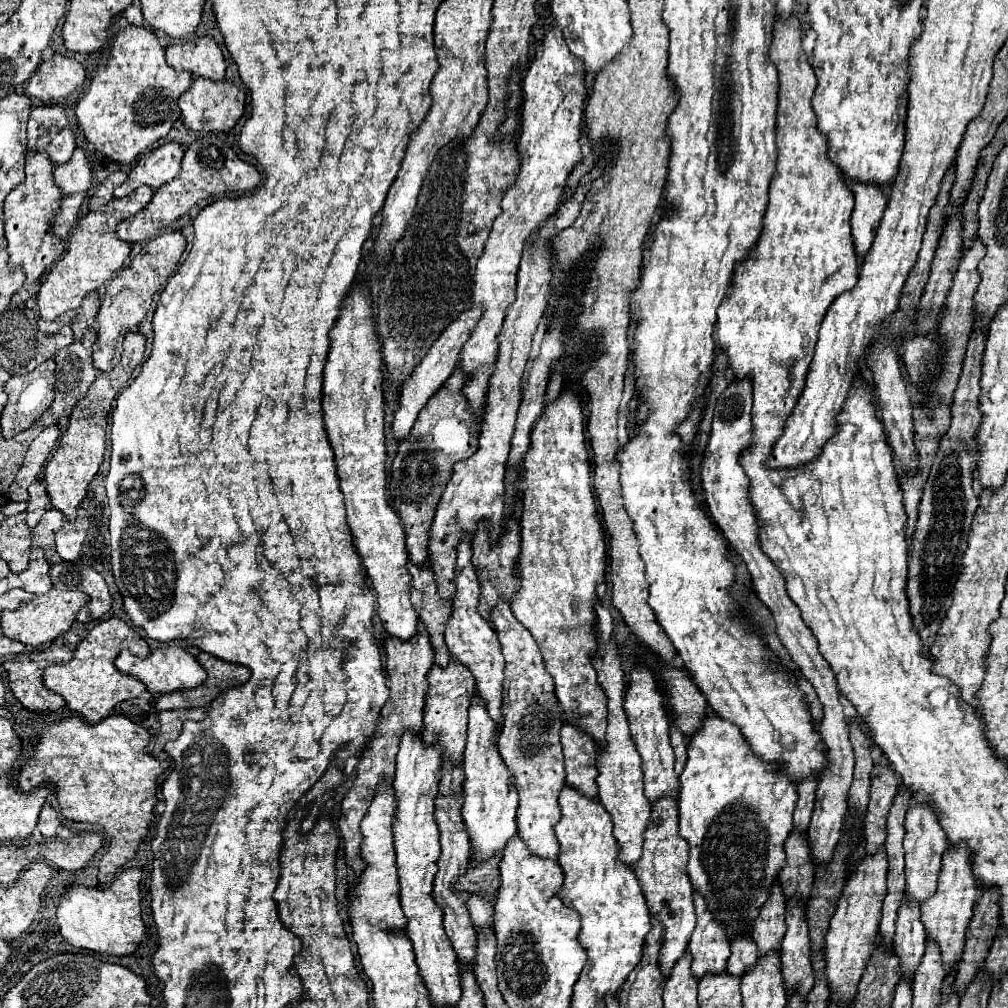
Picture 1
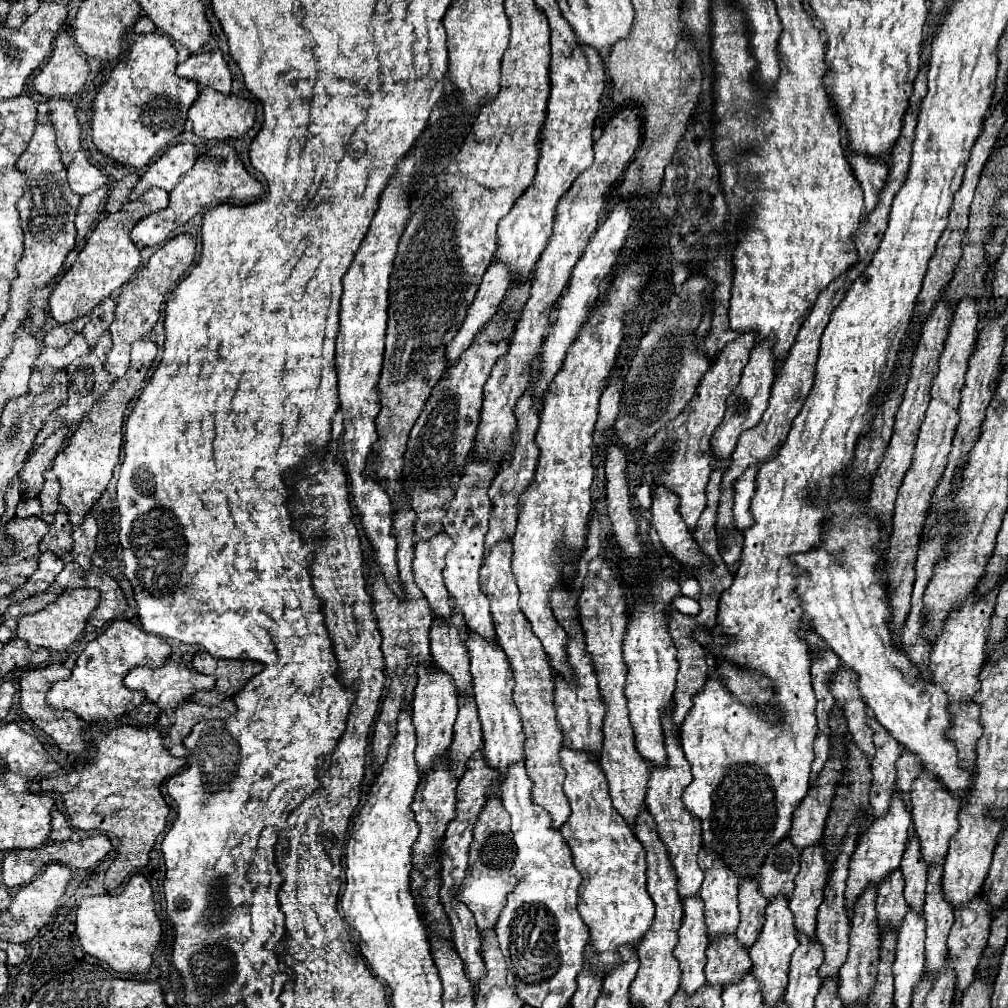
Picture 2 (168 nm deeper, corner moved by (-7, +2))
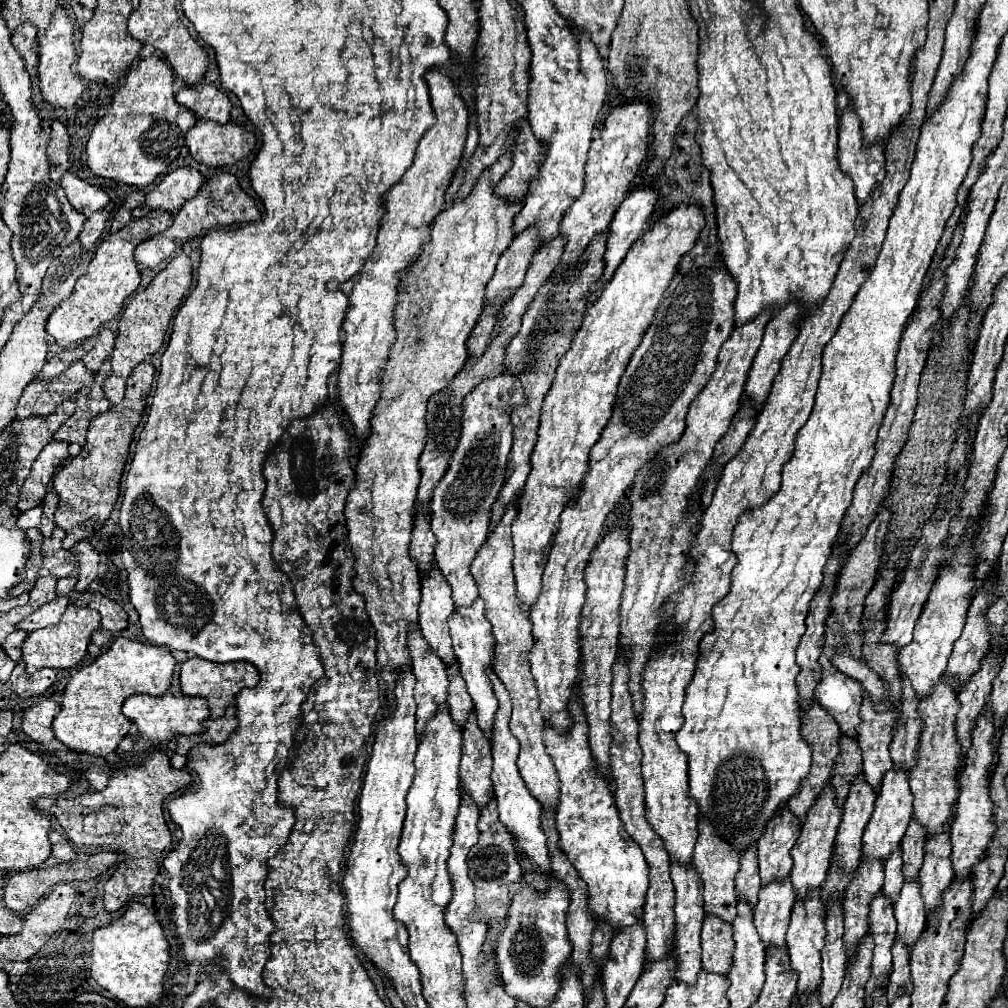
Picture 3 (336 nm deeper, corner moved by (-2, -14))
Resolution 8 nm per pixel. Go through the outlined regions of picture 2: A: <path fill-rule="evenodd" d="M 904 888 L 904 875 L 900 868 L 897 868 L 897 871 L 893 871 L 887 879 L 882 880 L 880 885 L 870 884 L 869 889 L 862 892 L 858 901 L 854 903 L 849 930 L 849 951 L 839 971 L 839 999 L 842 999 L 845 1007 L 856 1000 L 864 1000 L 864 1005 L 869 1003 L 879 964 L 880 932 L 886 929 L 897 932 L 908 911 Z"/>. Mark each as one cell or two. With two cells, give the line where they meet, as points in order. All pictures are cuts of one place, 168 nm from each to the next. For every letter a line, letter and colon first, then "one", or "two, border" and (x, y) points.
A: two, border (877, 885), (875, 902), (876, 926), (880, 931)

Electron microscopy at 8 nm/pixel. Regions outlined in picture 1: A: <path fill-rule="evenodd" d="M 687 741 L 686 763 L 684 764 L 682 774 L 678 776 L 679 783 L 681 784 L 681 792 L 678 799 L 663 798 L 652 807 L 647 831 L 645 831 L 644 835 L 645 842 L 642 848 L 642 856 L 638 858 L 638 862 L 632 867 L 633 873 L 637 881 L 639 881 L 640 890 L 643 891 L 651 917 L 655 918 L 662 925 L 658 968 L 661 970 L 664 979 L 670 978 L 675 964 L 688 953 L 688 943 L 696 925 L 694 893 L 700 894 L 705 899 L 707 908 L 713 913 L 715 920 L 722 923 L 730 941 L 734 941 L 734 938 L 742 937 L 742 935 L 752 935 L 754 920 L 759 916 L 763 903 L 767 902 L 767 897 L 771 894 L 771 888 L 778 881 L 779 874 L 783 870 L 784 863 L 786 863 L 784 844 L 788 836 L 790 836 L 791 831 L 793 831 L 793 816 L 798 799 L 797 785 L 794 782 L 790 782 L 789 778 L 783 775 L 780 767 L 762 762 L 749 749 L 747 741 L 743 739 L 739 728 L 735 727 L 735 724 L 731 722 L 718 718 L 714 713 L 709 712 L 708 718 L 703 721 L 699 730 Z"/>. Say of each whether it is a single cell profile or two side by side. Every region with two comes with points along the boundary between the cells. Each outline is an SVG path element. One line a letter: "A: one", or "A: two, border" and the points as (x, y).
A: two, border (677, 800), (677, 831), (688, 845), (685, 873), (694, 892)

